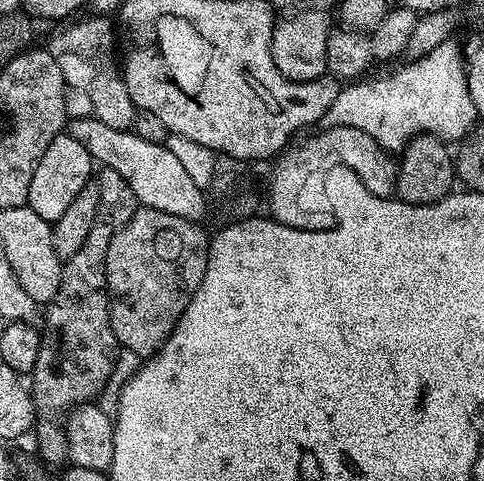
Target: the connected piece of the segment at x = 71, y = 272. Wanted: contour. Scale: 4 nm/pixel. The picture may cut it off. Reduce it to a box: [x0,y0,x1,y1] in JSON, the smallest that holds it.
[29,167,141,465]

